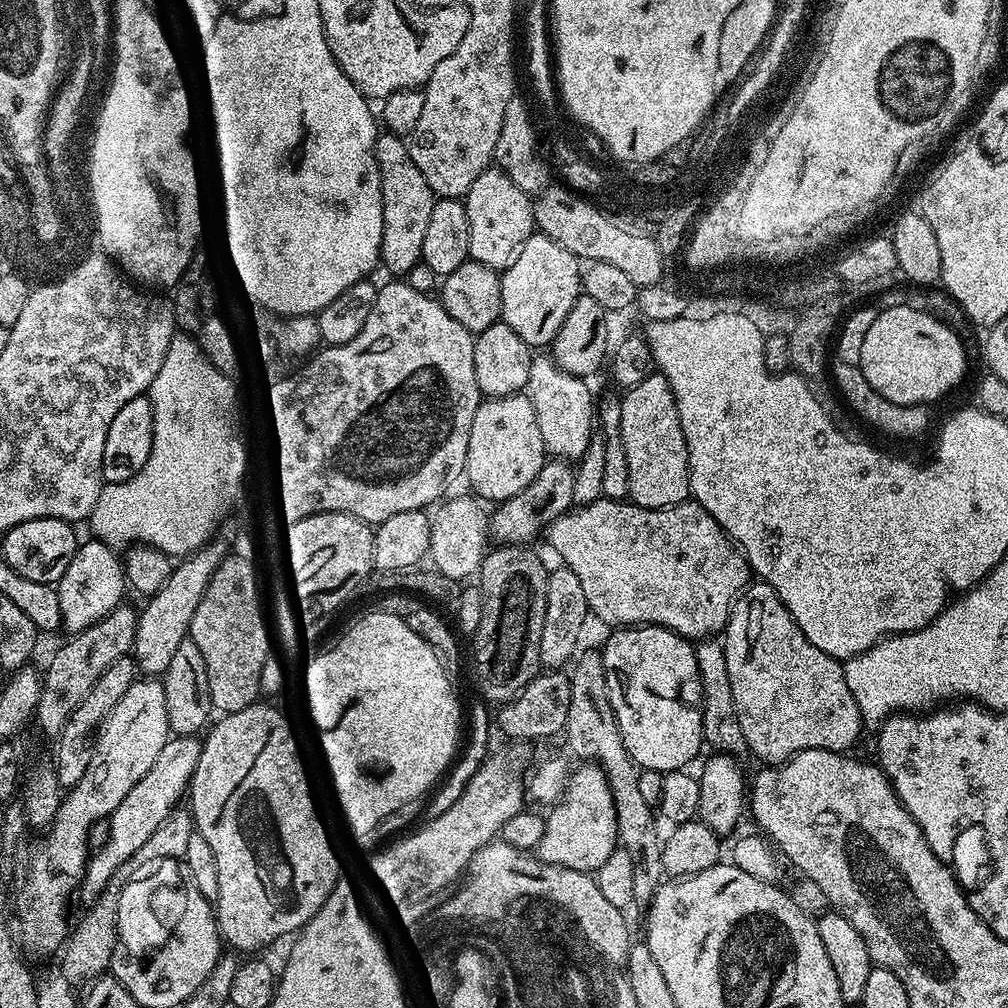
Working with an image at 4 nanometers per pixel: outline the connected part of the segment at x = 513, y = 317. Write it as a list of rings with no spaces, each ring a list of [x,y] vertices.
[[[534,234],[522,246],[518,262],[502,276],[503,323],[509,324],[527,344],[551,345],[562,330],[570,310],[582,292],[582,260],[553,236]]]

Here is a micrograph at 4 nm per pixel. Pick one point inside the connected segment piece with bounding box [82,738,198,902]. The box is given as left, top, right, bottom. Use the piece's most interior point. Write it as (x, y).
(161, 789)

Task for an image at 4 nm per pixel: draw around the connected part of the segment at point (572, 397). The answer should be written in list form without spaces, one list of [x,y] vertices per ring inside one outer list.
[[[537,359],[532,366],[532,380],[527,391],[536,401],[540,422],[544,425],[544,439],[553,453],[576,462],[583,458],[594,443],[592,431],[596,428],[596,400],[588,389],[587,379],[575,376],[560,367],[555,359]]]

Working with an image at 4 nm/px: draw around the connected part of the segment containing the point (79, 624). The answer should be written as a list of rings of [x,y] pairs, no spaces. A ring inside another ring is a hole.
[[[89,539],[89,544],[81,543],[76,549],[76,553],[70,558],[62,578],[55,585],[58,610],[60,611],[60,623],[63,631],[68,634],[75,634],[84,628],[89,628],[94,622],[98,622],[103,616],[112,611],[121,603],[120,595],[126,592],[124,583],[124,570],[119,559],[111,556],[113,554],[99,540]]]

